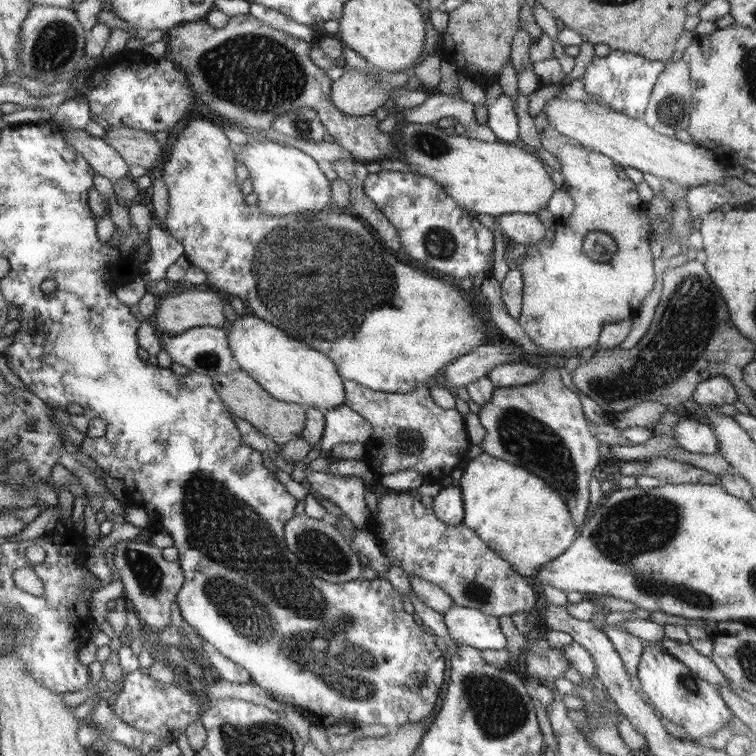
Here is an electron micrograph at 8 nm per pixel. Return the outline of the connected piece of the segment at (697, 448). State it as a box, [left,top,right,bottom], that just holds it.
[671,417,719,454]

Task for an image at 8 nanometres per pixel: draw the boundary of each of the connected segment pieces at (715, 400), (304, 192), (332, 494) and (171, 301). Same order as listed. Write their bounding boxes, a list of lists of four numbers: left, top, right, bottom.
[[693,375,738,405],[236,141,330,216],[304,467,373,530],[154,290,226,336]]

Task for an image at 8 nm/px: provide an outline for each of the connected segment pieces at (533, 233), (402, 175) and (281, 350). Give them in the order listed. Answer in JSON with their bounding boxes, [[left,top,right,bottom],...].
[[495,214,548,246],[363,170,492,280],[226,312,345,411]]

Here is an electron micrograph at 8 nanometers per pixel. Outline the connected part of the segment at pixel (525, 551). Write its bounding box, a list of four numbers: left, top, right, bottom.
[431,452,578,576]

